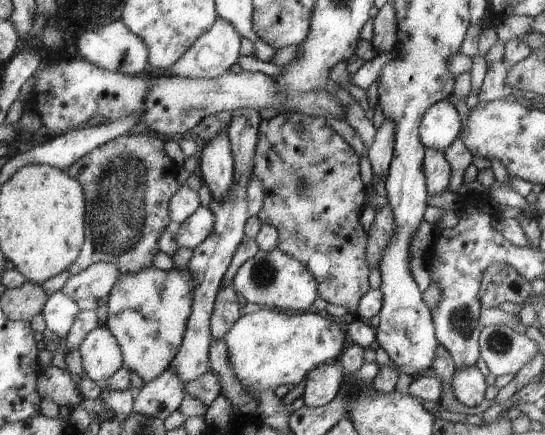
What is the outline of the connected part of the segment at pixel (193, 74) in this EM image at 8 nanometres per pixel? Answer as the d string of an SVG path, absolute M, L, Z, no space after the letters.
M216 20L212 27L200 36L184 54L178 62L168 66L165 70L162 68L148 69L149 78L158 78L158 76L182 76L190 78L212 79L225 74L232 65L238 63L240 57L240 46L242 36L226 20Z

